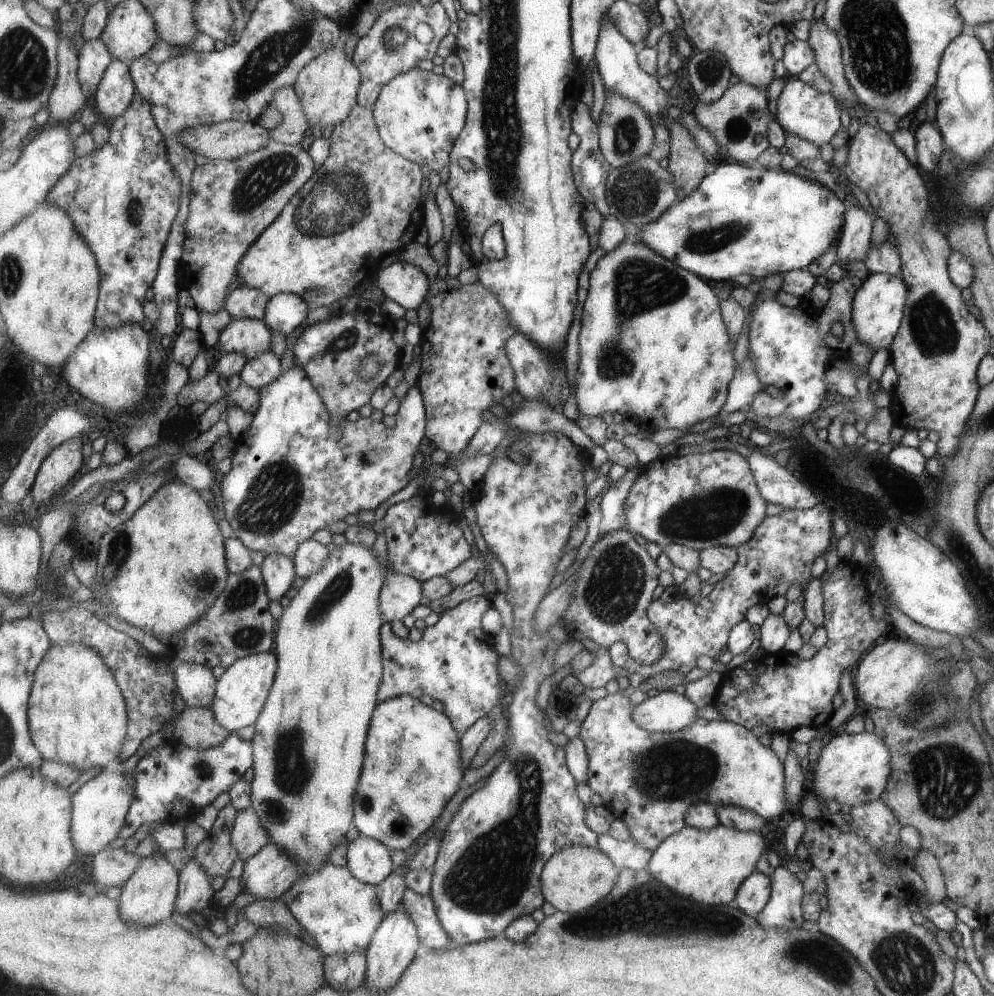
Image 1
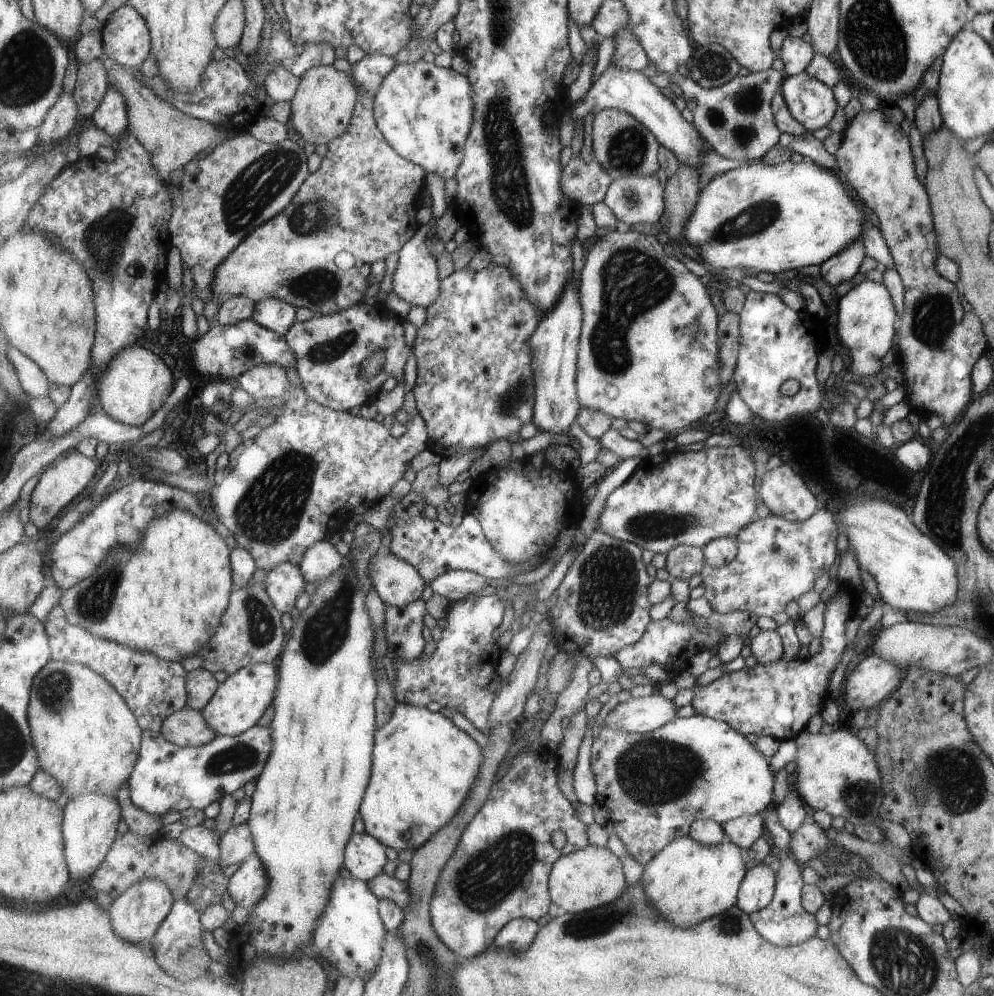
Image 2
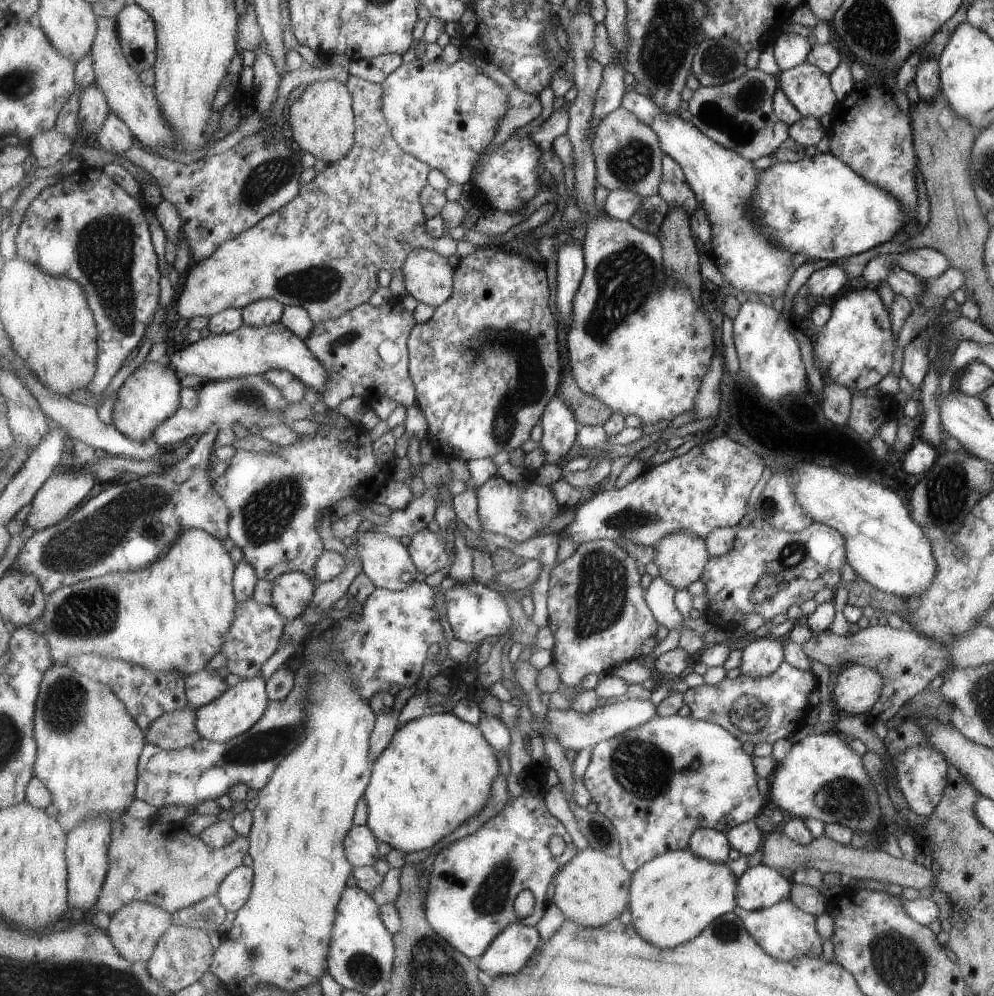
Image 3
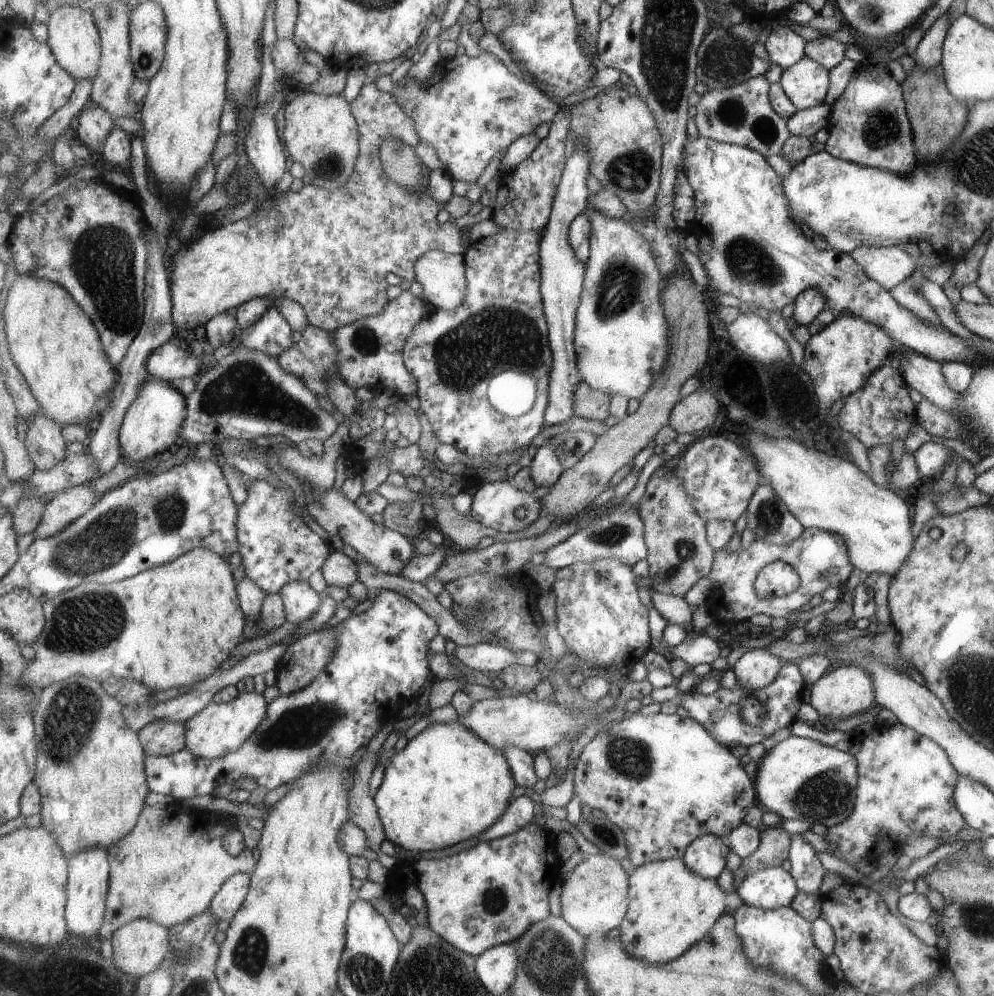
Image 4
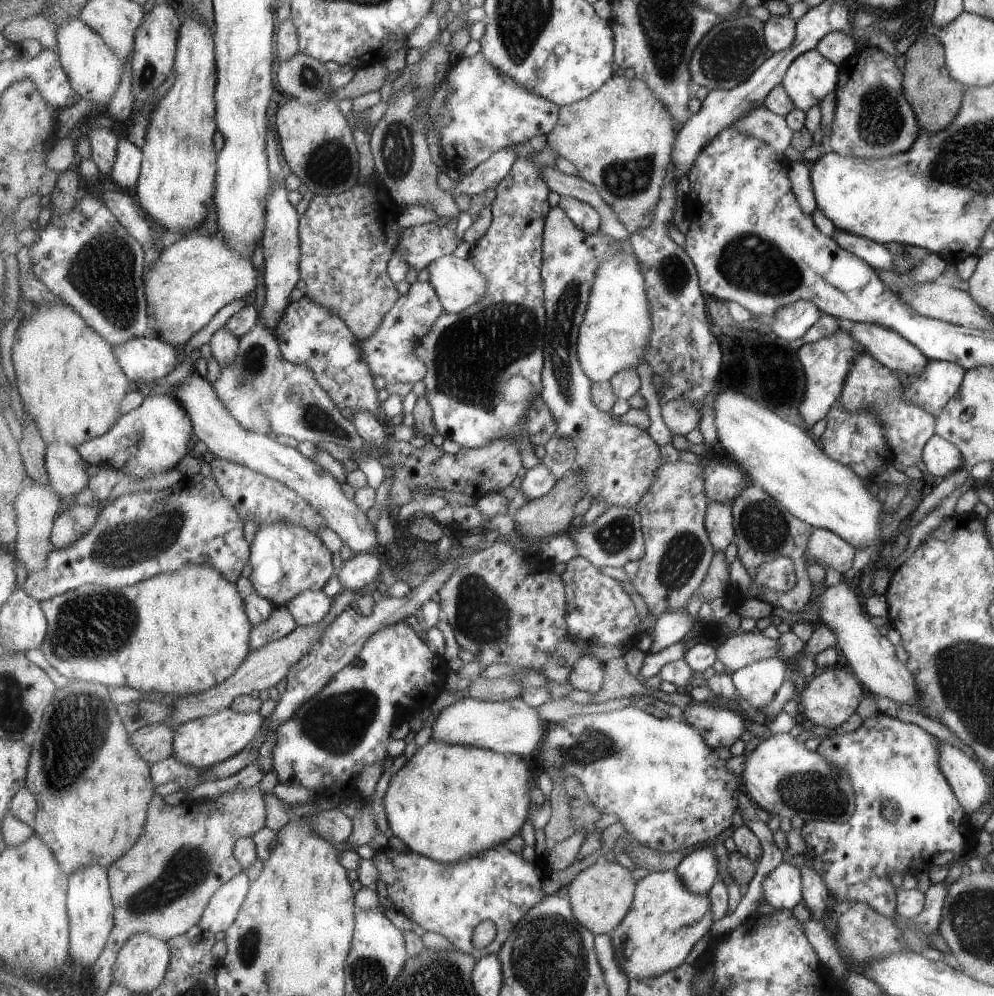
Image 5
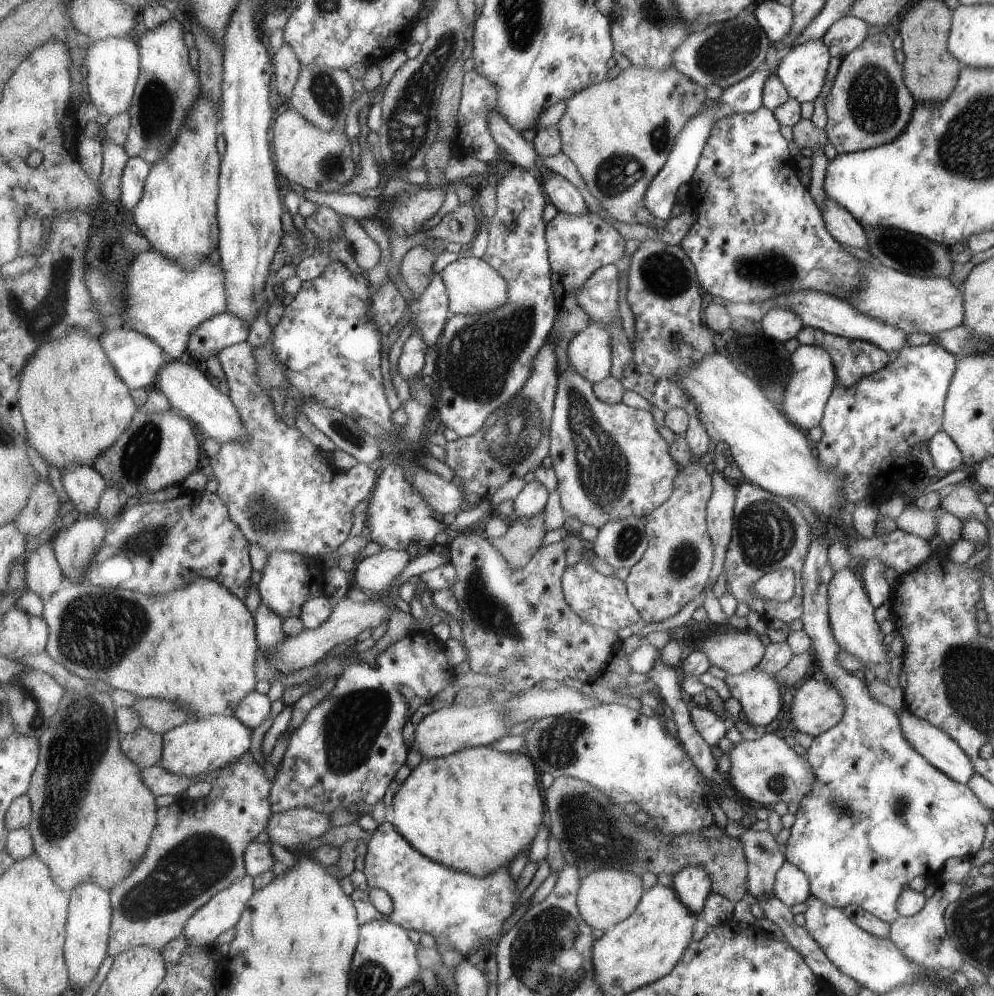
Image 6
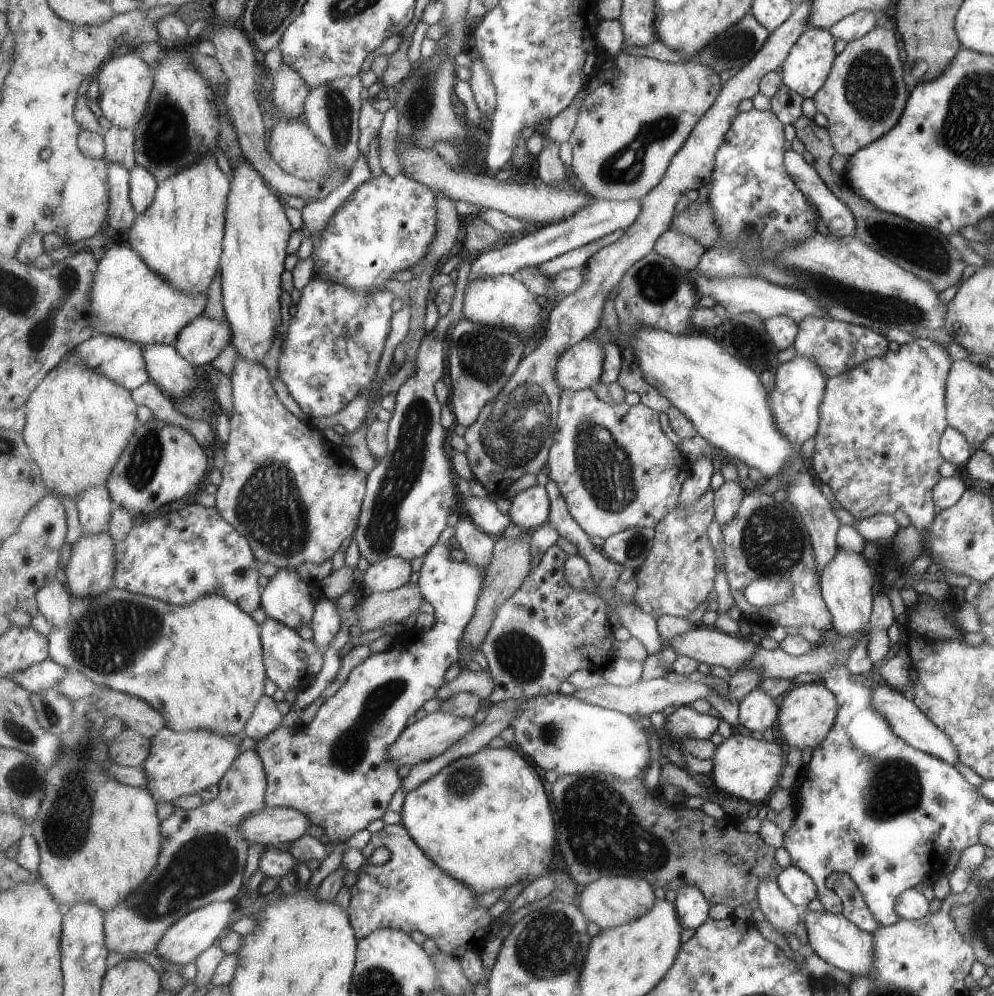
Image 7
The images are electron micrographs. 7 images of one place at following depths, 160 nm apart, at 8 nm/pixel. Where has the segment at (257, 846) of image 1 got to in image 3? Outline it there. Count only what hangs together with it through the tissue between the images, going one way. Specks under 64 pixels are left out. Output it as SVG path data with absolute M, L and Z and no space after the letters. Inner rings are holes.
M125 813L113 820L110 867L96 909L112 916L127 903L149 901L171 914L214 895L224 880L250 854L250 838L239 835L231 844L213 849L199 835L187 832L182 822L168 823L154 815L136 819Z

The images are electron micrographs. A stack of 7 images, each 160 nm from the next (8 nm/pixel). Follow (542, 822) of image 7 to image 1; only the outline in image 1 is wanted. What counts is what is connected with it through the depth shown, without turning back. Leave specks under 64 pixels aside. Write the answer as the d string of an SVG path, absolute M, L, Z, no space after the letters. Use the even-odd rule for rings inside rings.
M403 694L375 708L371 720L367 760L358 795L354 825L360 835L383 842L392 850L407 850L431 828L451 798L462 788L462 736L444 712ZM387 814L401 814L404 822L381 824Z

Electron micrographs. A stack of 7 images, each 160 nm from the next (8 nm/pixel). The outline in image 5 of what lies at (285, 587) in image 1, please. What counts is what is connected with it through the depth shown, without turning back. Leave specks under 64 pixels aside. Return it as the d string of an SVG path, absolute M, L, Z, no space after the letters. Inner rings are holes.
M323 590L304 591L299 592L286 608L293 614L298 626L309 626L321 622L329 614L333 602L334 598L327 596Z

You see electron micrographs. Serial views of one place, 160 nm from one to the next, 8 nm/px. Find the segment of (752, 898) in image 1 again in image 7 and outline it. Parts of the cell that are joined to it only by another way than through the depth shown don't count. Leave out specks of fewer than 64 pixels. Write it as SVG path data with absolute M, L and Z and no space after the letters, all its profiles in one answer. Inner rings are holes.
M788 865L775 878L778 887L789 898L791 904L802 910L817 896L814 880L799 868Z

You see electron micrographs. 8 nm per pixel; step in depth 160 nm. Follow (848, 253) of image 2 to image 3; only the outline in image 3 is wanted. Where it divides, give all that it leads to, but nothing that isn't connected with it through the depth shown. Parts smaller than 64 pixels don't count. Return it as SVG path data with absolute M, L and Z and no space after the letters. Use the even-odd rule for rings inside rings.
M829 266L814 270L806 280L808 295L811 304L829 302L829 298L843 286L847 275L837 266Z

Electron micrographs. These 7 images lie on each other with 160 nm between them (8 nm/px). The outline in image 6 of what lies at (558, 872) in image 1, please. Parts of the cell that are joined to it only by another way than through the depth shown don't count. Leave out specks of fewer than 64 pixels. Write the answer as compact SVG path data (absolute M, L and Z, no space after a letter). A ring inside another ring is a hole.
M611 867L599 869L582 879L578 892L578 907L587 924L592 928L608 931L635 912L646 892L641 875Z

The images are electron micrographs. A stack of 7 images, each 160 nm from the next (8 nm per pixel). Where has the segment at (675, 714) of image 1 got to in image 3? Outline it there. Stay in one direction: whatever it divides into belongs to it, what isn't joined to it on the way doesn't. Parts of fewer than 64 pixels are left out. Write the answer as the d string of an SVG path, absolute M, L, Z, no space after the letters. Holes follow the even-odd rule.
M626 696L614 703L598 706L594 711L583 714L573 708L559 710L550 707L548 712L548 732L557 737L557 740L564 746L566 751L576 753L583 748L593 748L598 742L613 738L626 730L638 727L658 714L658 706L655 706L649 699L631 700Z

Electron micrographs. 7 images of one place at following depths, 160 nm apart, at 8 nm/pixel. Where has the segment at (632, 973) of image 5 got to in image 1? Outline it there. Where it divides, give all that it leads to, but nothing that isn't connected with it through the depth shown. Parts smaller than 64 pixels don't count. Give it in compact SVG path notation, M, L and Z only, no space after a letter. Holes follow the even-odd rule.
M722 823L709 830L687 825L655 850L647 868L676 896L707 906L732 905L743 882L756 872L756 862L765 848L760 832L744 832Z

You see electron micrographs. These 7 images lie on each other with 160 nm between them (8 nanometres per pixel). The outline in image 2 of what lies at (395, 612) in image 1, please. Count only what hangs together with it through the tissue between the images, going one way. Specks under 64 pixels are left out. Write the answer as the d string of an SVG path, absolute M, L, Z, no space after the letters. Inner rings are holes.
M391 550L388 554L373 556L369 572L382 602L396 607L407 606L421 598L423 590L429 584L413 565Z

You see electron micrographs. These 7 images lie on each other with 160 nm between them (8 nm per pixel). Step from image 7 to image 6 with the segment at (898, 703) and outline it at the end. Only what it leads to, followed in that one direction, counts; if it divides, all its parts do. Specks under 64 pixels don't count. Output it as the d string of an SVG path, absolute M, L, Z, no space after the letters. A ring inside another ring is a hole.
M904 707L897 711L897 715L902 732L913 748L951 780L965 785L975 772L959 745L940 728L916 717Z

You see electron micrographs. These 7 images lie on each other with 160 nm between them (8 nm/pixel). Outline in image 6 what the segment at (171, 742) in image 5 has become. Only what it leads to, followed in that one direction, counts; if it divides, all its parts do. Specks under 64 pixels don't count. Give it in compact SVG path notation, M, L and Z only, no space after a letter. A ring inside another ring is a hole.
M141 726L134 733L123 735L122 749L132 761L146 769L161 762L165 750L164 734Z

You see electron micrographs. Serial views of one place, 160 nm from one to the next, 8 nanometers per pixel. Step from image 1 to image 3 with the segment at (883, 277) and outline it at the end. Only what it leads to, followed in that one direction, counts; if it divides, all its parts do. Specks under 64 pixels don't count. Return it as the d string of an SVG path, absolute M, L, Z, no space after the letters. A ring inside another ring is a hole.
M851 290L837 301L830 302L830 317L814 340L814 366L825 381L848 388L851 393L864 391L891 370L894 363L893 334L889 330L887 312L875 290Z

